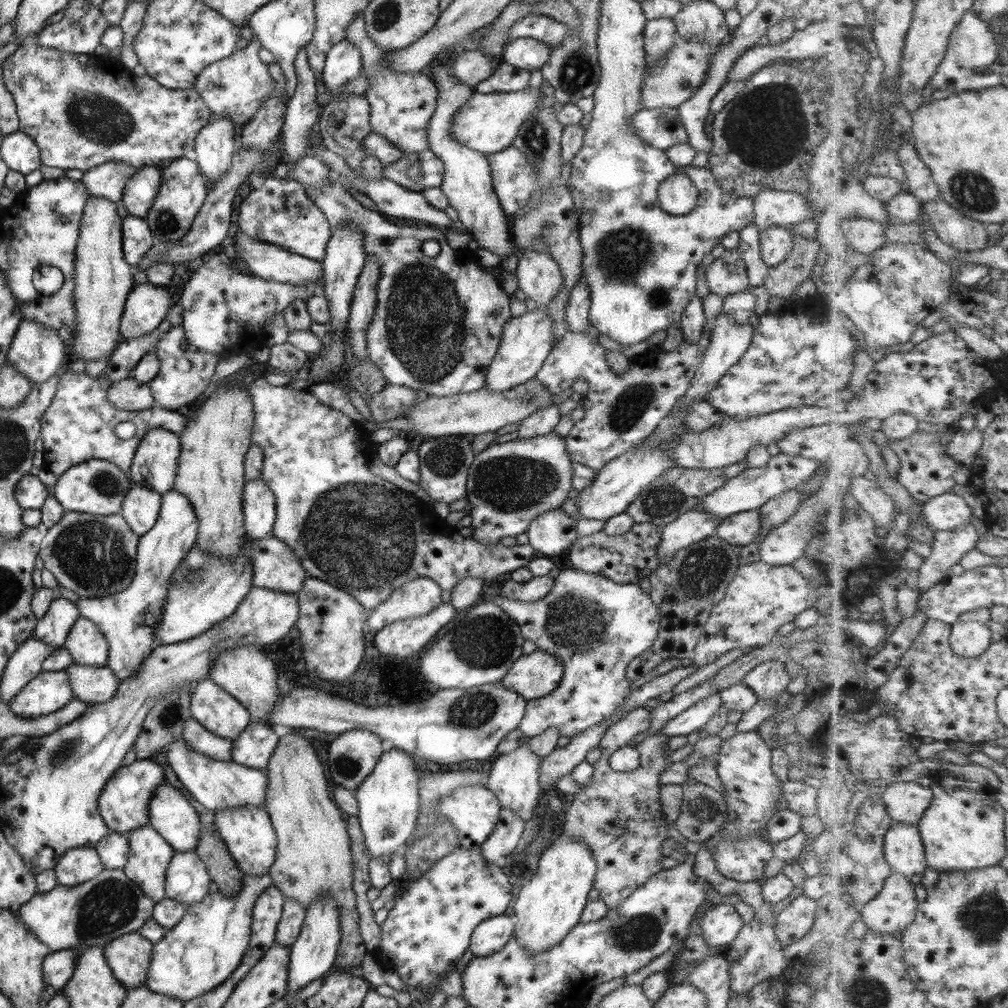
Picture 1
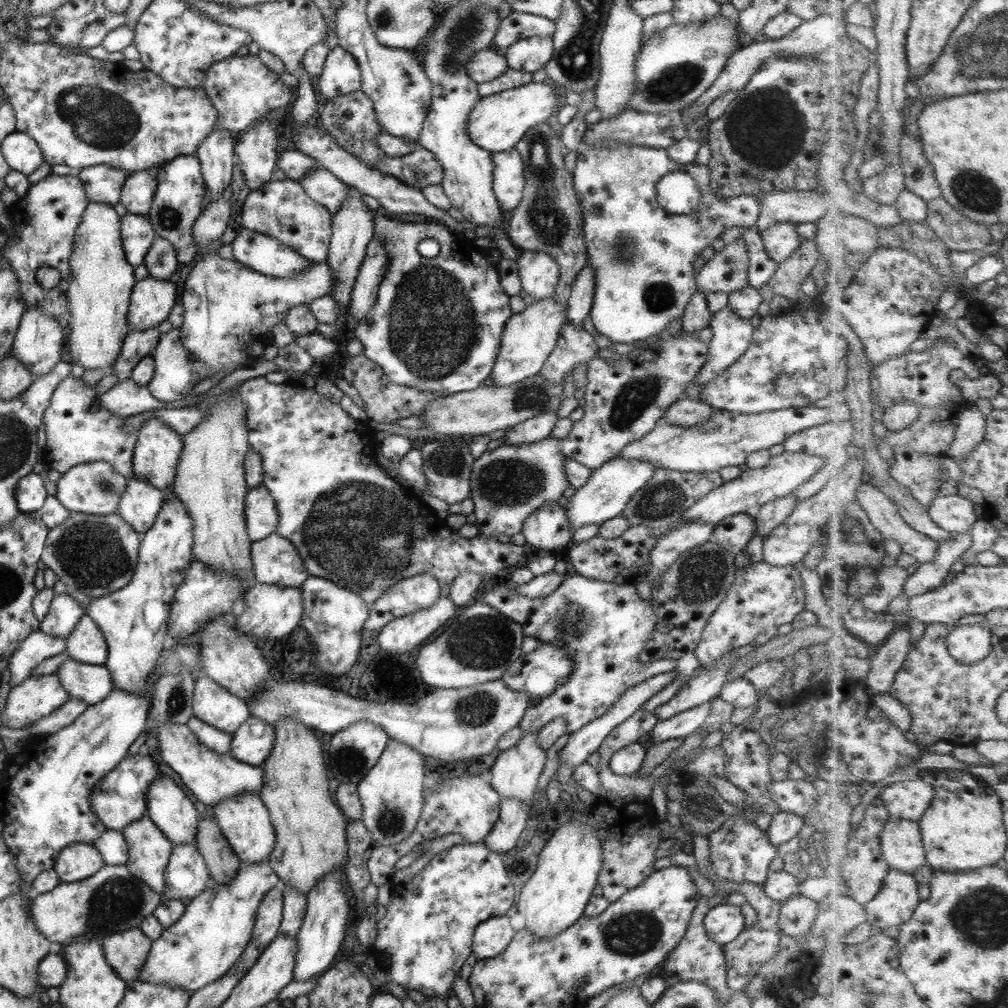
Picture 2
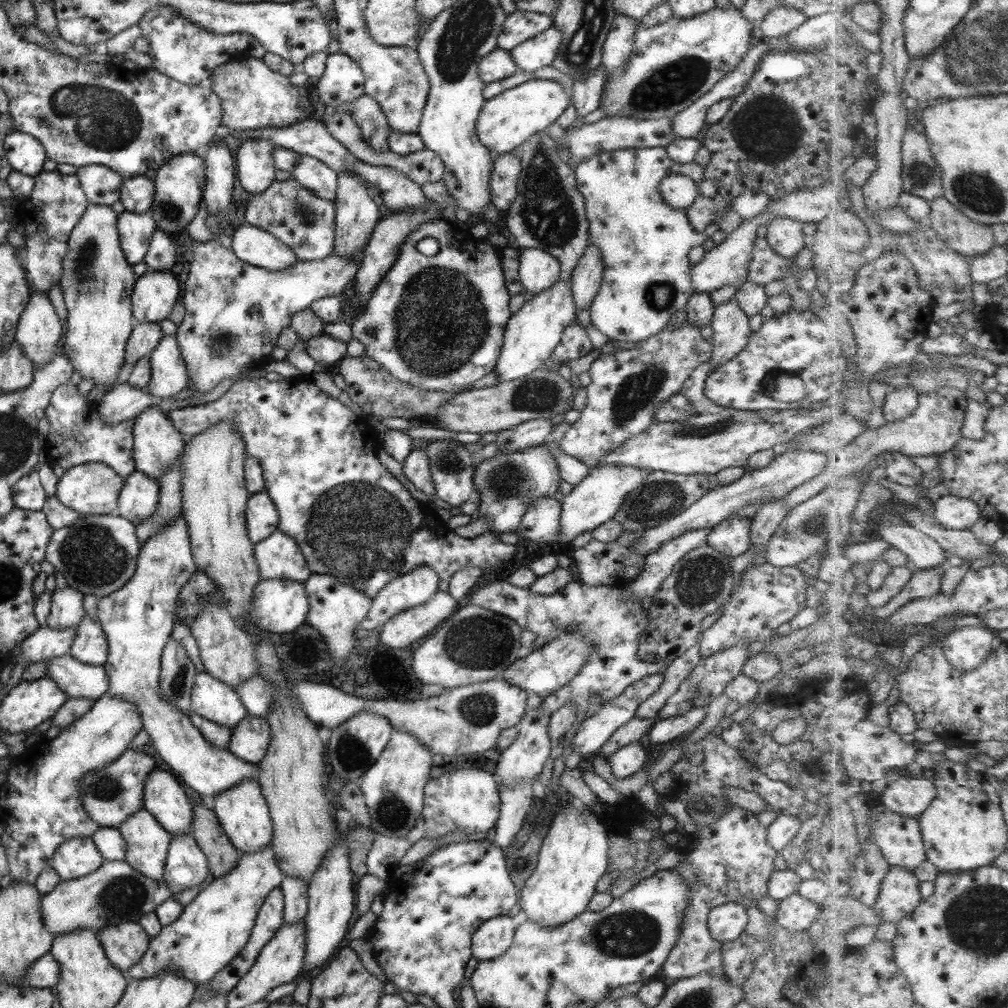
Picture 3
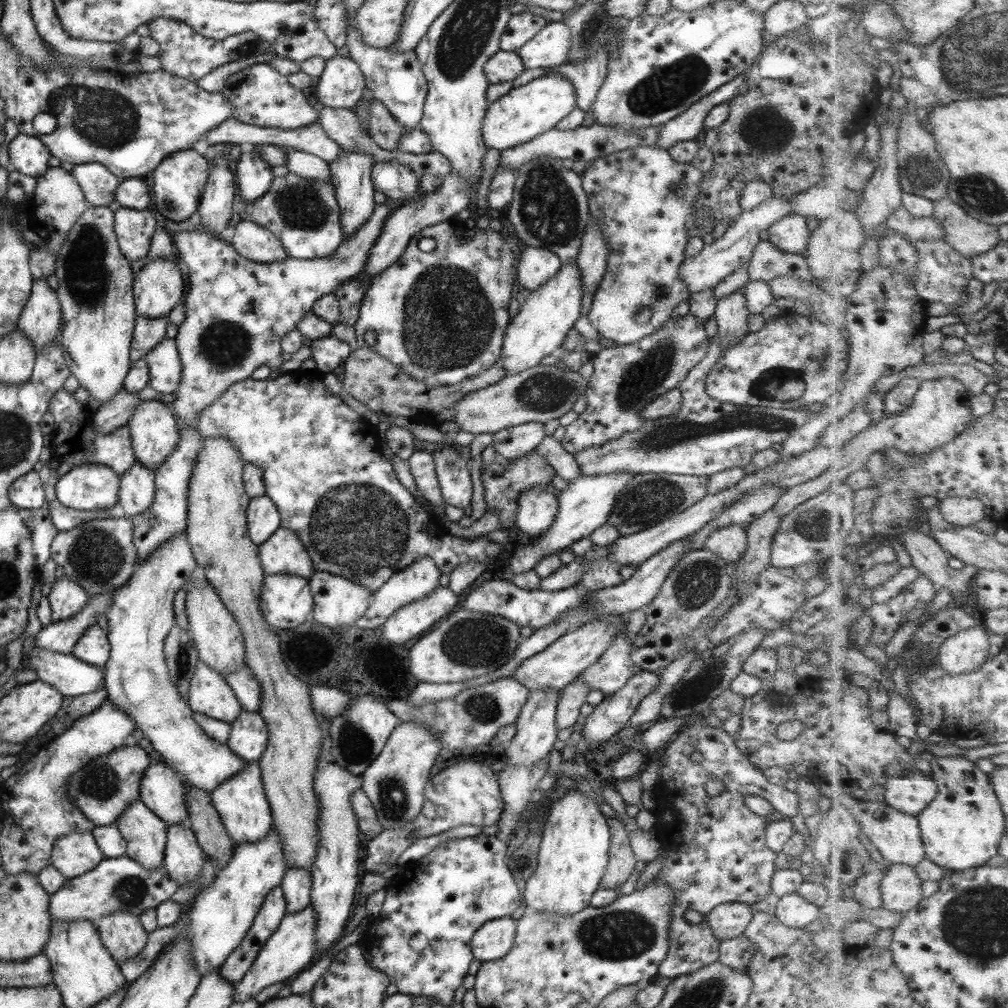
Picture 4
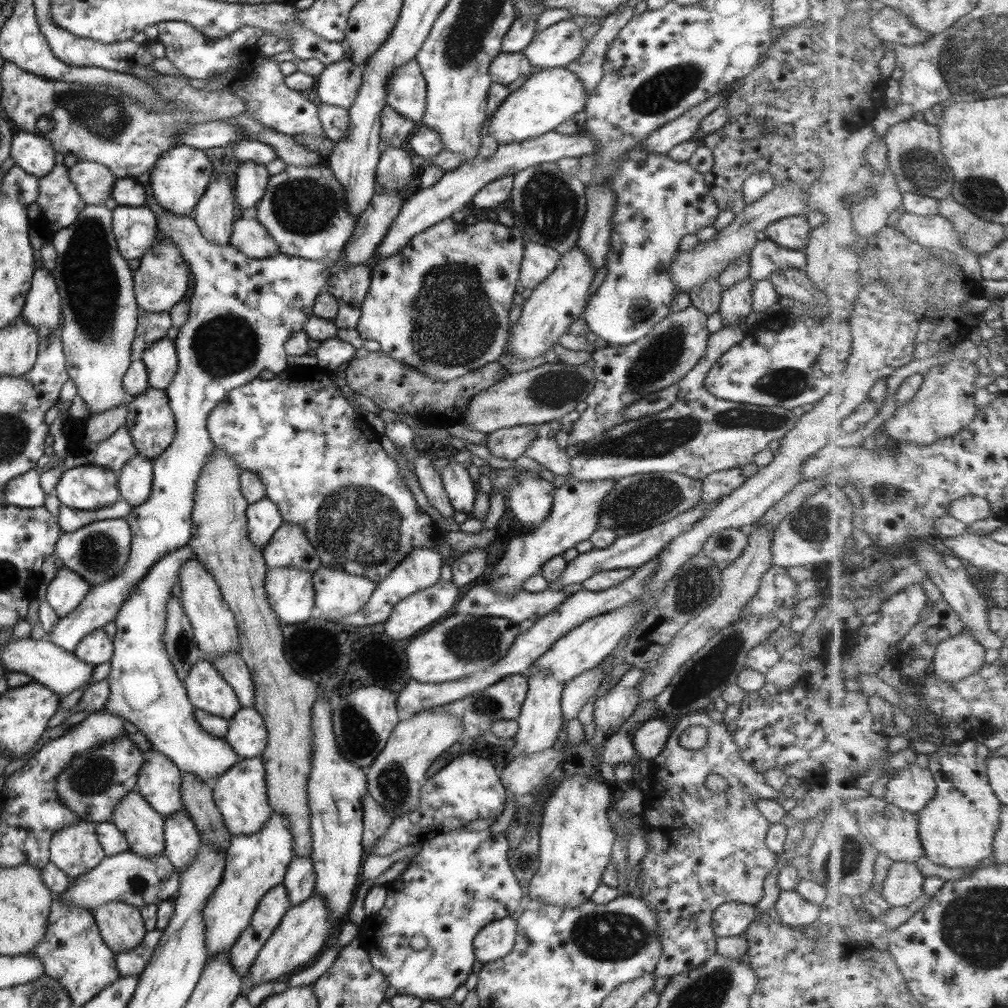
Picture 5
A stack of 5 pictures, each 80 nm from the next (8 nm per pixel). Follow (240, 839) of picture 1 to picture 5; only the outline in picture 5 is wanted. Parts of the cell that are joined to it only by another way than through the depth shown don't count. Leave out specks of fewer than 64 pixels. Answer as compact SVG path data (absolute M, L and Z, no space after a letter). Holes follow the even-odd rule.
M259 756L240 759L227 773L215 778L210 786L213 804L219 811L222 825L230 835L255 834L263 829L263 825L271 817L265 789L265 770Z

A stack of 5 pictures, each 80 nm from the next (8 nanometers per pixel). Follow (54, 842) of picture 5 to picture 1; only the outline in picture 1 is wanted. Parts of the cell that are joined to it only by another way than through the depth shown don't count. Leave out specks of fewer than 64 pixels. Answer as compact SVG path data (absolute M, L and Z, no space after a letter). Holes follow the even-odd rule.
M80 847L65 851L52 869L57 885L77 886L95 878L104 868L94 849Z

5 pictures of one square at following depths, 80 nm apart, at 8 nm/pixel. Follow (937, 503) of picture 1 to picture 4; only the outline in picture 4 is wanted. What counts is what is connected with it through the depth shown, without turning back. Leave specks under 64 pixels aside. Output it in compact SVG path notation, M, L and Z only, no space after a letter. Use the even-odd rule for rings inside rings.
M949 497L940 502L939 511L944 520L961 527L976 526L987 514L987 506L978 498Z

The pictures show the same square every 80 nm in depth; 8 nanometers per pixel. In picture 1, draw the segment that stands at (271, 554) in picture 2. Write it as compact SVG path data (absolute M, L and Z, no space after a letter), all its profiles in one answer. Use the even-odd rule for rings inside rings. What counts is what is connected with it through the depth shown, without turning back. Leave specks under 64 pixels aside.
M271 535L263 539L254 540L251 560L253 587L296 594L302 587L302 582L308 578L307 573L301 568L300 562L293 554L293 551Z

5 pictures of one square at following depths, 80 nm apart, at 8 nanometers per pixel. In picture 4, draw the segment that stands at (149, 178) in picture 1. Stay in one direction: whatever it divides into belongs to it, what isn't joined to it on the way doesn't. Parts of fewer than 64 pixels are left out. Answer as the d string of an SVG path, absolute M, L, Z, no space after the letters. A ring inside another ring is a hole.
M124 178L116 186L114 200L126 209L143 210L150 208L150 182L147 178Z

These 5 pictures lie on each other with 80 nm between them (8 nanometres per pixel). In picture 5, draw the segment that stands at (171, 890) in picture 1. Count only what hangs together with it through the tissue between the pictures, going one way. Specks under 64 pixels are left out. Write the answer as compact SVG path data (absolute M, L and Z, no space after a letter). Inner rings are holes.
M181 810L175 813L175 815L171 815L171 817L163 817L163 830L163 855L169 859L171 867L173 867L174 872L177 872L179 876L179 872L189 867L193 863L193 856L197 855L197 849L199 849L200 844L199 832L195 830L195 826L193 826L193 822L191 822L185 810Z

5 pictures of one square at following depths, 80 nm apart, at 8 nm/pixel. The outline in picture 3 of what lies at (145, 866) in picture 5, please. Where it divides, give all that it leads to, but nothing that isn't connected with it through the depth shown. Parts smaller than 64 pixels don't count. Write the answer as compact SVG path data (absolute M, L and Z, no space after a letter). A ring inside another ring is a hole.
M104 861L97 870L81 878L59 881L53 890L40 896L38 906L41 923L53 937L58 934L85 929L92 930L97 936L99 931L107 926L123 922L137 923L141 916L154 912L165 899L169 898L170 894L164 882L153 882L150 878L135 872L124 861Z

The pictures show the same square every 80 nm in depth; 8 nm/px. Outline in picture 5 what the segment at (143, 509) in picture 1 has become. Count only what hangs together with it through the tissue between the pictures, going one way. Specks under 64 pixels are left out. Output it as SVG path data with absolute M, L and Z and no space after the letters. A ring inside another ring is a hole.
M136 452L119 471L118 498L124 500L130 508L139 506L148 500L152 487L151 460L145 460Z

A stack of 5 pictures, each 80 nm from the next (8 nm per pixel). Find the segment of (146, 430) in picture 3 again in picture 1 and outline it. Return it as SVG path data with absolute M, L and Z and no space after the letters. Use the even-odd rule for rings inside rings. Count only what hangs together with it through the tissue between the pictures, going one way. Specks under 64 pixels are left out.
M161 428L151 429L134 452L127 477L137 486L163 494L172 489L180 451L177 435Z

